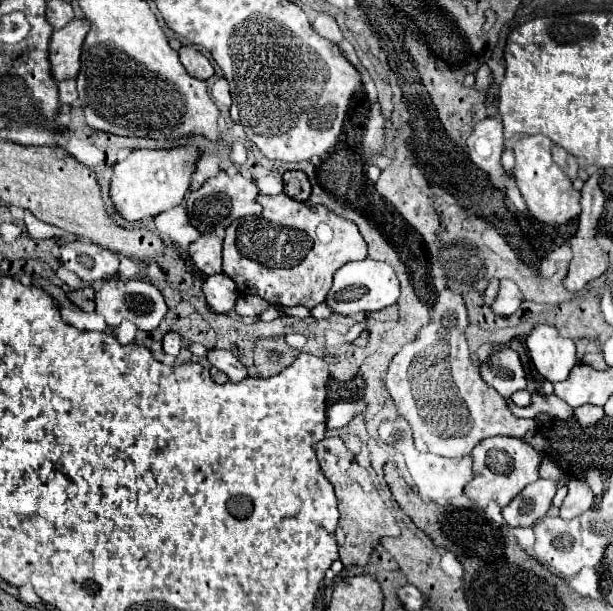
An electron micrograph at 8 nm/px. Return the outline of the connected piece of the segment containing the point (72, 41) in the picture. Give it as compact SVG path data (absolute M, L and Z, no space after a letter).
M73 19L63 29L53 31L49 41L49 63L51 63L51 77L55 81L77 77L81 45L87 31L89 21L85 19Z

